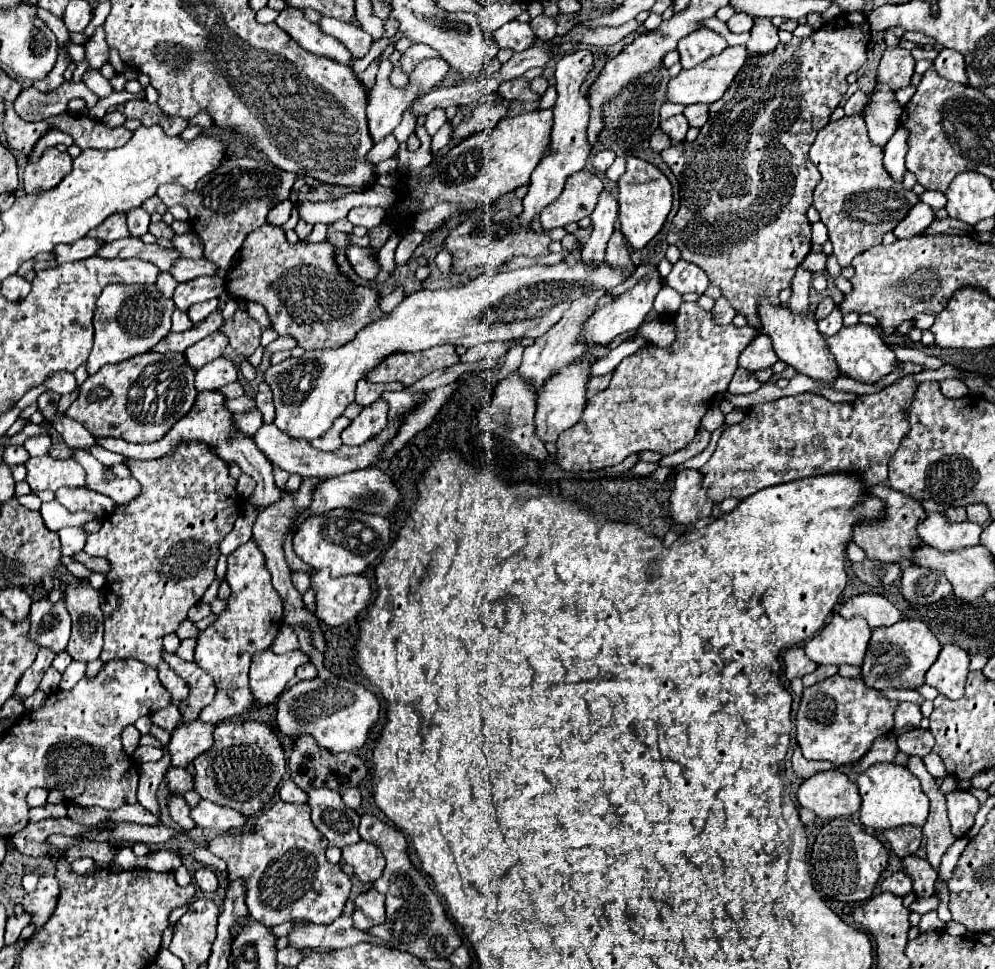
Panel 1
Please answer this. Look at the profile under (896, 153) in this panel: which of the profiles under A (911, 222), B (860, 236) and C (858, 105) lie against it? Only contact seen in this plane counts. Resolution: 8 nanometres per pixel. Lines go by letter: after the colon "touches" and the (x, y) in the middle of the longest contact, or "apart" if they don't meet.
A: apart
B: touches (886, 169)
C: apart

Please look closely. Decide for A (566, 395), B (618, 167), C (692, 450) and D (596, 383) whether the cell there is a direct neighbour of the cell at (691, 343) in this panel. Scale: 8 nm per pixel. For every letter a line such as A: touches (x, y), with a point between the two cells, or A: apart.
A: touches (574, 423)
B: apart
C: touches (685, 446)
D: touches (603, 388)

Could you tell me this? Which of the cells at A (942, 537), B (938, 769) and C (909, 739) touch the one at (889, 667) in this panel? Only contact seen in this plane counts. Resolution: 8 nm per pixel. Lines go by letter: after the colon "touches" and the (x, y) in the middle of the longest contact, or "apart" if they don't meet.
A: apart
B: apart
C: apart

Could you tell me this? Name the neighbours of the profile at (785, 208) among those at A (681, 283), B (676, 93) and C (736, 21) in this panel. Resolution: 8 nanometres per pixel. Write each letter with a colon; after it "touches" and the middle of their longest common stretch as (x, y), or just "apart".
A: touches (699, 267)
B: touches (732, 81)
C: apart

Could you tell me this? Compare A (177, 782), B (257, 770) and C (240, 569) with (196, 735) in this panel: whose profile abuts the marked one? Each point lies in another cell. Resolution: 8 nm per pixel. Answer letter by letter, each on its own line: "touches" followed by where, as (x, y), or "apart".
A: touches (178, 767)
B: touches (206, 749)
C: touches (205, 722)

